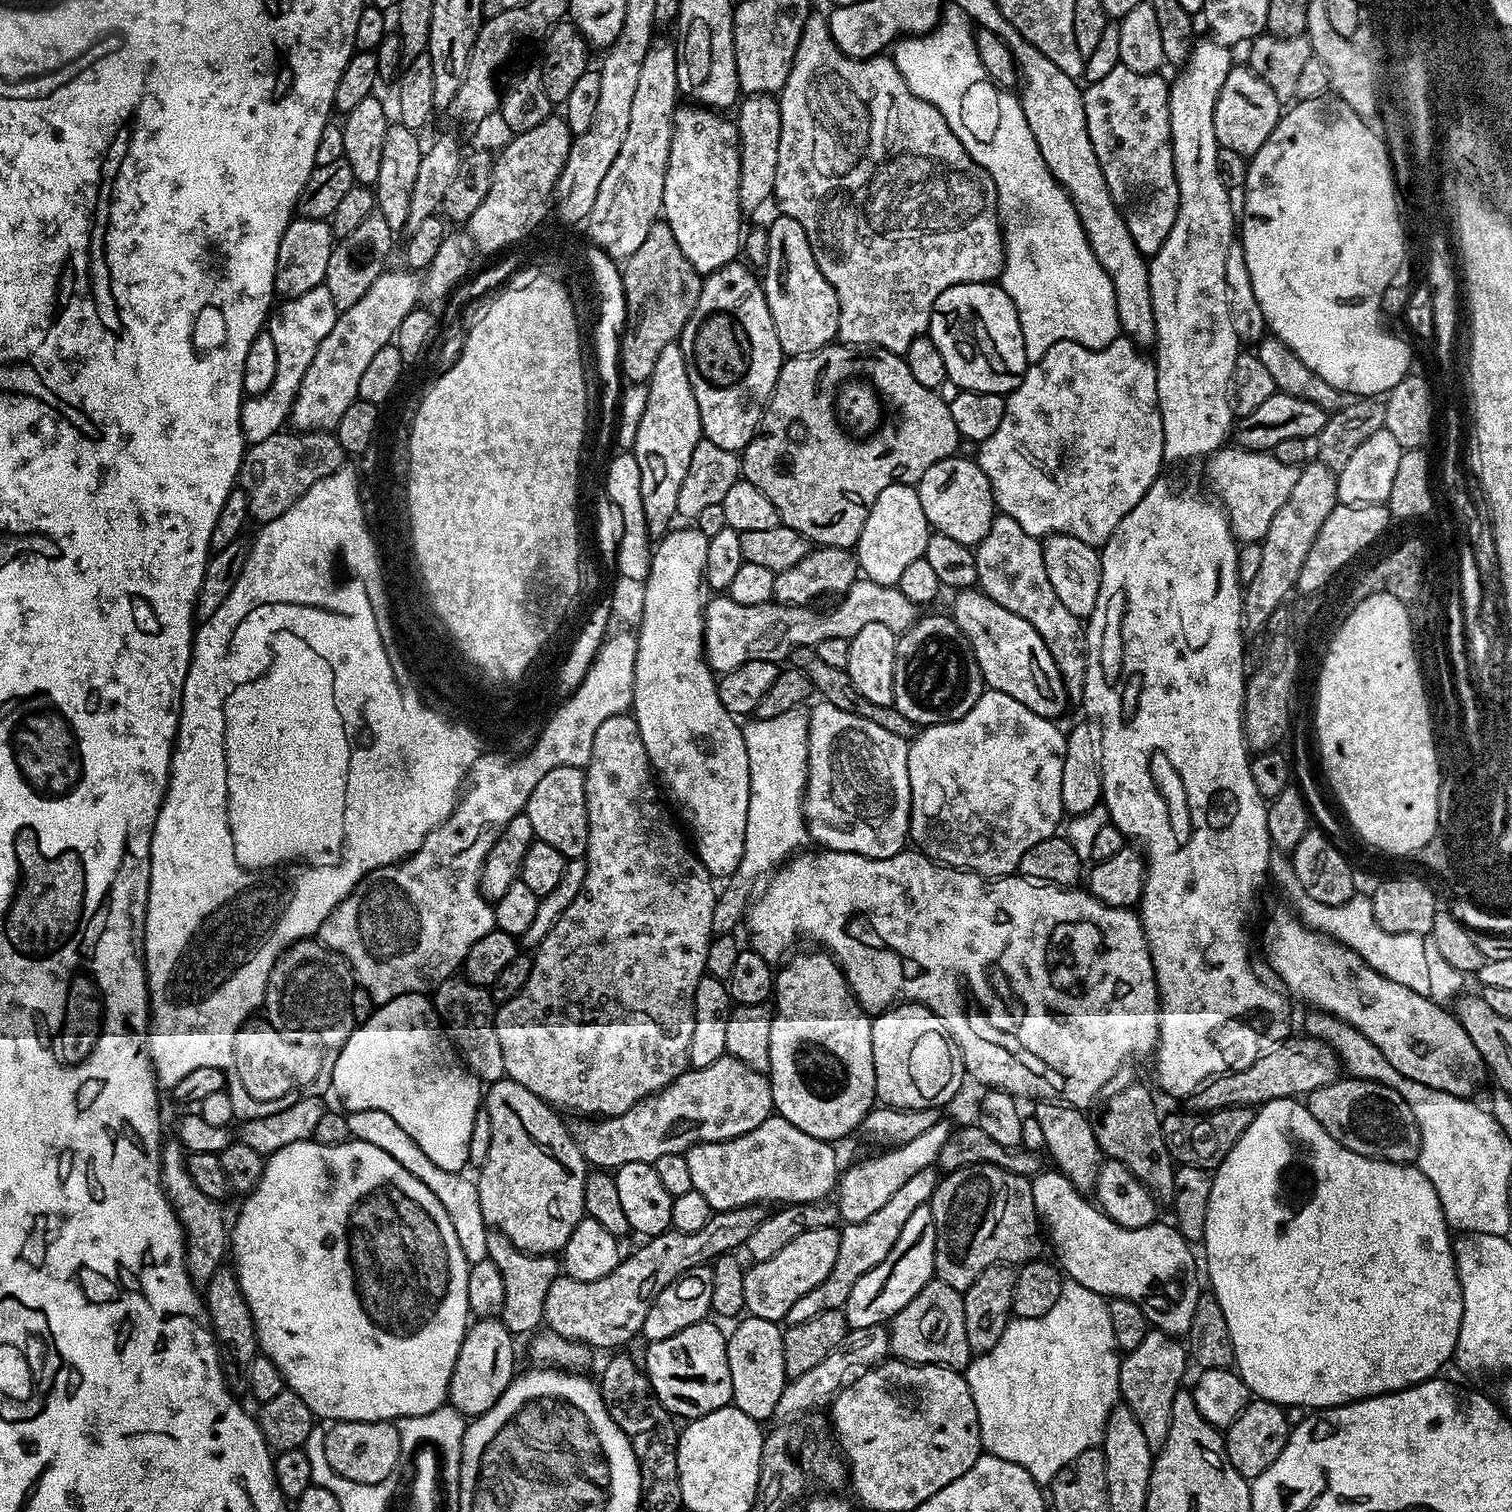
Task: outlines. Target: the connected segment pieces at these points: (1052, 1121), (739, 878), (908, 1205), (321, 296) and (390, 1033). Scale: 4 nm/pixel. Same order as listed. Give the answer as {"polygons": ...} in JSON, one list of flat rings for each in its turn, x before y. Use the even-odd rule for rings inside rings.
{"polygons":[[[1040,1102,1035,1105,1034,1115,1038,1126,1042,1129,1042,1134,1046,1137,1044,1147,1047,1155,1052,1155,1051,1162,1055,1167,1076,1187,1077,1191,1088,1194,1095,1189,1096,1179,1100,1173,1102,1165,1102,1153,1096,1141,1096,1130,1091,1119,1084,1117,1085,1113,1081,1109,1073,1108,1071,1104,1063,1102]],[[797,710,778,714,778,718,753,719,748,723,742,728,750,762,746,842,742,862,729,883,732,885,716,897,712,930,717,936,733,935,737,931,736,923,745,919,753,895,752,883,760,879,763,881,769,874,775,873,810,840,808,823,804,820,804,791,808,786,808,712]],[[935,1167,918,1170,918,1174,913,1174,879,1210,870,1214,870,1218,866,1218,866,1222,844,1224,839,1229,838,1258,834,1260,830,1274,826,1274,823,1282,814,1286,814,1290,802,1294,802,1298,798,1298,794,1306,790,1306,783,1323,791,1326,810,1322,810,1318,818,1318,818,1314,826,1310,843,1309,844,1304,850,1298,850,1290,854,1290,854,1282,858,1282,862,1274,870,1274,870,1270,874,1270,874,1266,878,1266,878,1262,882,1262,882,1258,890,1254,894,1242,898,1242,898,1234,902,1234,902,1226,906,1226,907,1219,910,1218,910,1214,914,1214,914,1210,918,1210,918,1206,931,1201,936,1193,937,1183,938,1172]],[[323,286,306,290,306,294,293,300,284,300,281,305,270,316,270,331,278,350,278,374,274,374,270,390,261,396,245,399,244,405,240,407,240,429,248,444,257,444,262,442,262,438,270,438,289,423,294,398,298,398,298,386,302,386,302,378,305,377,310,362,314,362,318,346,322,346,322,338,334,330,338,315,334,298,330,298,330,290]],[[419,992,402,994,377,1007,368,1021,357,1023,350,1038,335,1053,332,1086,348,1112,373,1108,390,1114,390,1118,394,1118,394,1122,398,1122,398,1126,422,1146,430,1162,442,1166,442,1170,463,1173,468,1164,470,1130,474,1130,474,1118,482,1108,482,1084,472,1069,461,1062,460,1053,439,1021,440,1016,431,999]]]}

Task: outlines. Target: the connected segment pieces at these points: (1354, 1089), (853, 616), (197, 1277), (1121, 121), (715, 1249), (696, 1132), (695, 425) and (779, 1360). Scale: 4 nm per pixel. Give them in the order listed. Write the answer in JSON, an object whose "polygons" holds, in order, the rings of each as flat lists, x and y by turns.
{"polygons":[[[1338,1078,1318,1090,1309,1092,1306,1103,1310,1114,1342,1146,1363,1156,1392,1160,1395,1164,1410,1164,1420,1153,1419,1143,1413,1142,1416,1119,1410,1114,1410,1106,1390,1086,1382,1086,1373,1080]],[[858,578,841,600,830,612,816,612,810,606,781,604,774,600,744,606,726,594,715,595,704,609,705,660,713,673,723,674,750,660,787,661,794,649,815,648,823,639,851,639,869,623,881,622,882,626,890,626,892,632,899,634,918,619,918,606,910,602,899,587,874,583,867,578]],[[172,1138,169,1144,167,1141,163,1145,160,1177,168,1194,168,1201,184,1227,188,1273,192,1275,192,1283,197,1286,208,1284,230,1252,230,1224,229,1221,224,1221,224,1212,220,1209,223,1207,217,1201,206,1198,206,1194,202,1194,202,1190,198,1190,198,1186,194,1184,194,1178,190,1178,186,1149,179,1139]],[[1119,64,1110,70,1110,74,1106,74,1106,78,1098,78,1098,82,1083,89,1086,126,1090,130,1090,142,1094,142,1094,154,1098,154,1098,162,1106,174,1116,205,1132,231,1132,237,1148,258,1155,256,1162,242,1166,242,1166,234,1170,234,1174,226,1180,205,1170,130,1170,84,1162,77,1155,72,1138,74,1138,70]],[[754,1204,725,1212,713,1212,706,1226,702,1226,702,1230,694,1230,694,1234,669,1230,660,1236,651,1237,633,1256,625,1255,620,1264,614,1266,610,1274,606,1274,606,1278,598,1278,594,1282,578,1282,561,1274,550,1286,550,1294,546,1294,544,1324,559,1336,575,1340,592,1350,619,1349,616,1348,619,1344,643,1333,646,1313,663,1288,670,1286,670,1282,691,1268,697,1268,700,1264,711,1265,720,1256,743,1249,750,1234,754,1234,754,1230,758,1230,764,1221,765,1215,765,1209]],[[725,1055,722,1058,718,1058,718,1062,714,1062,710,1066,705,1068,692,1068,687,1072,683,1072,680,1077,674,1082,670,1082,667,1087,656,1092,652,1096,647,1096,644,1100,639,1100,635,1106,630,1110,626,1110,626,1114,618,1114,617,1116,606,1116,597,1119,595,1122,584,1122,588,1124,572,1124,570,1131,576,1138,576,1145,582,1150,585,1160,589,1165,596,1170,615,1170,621,1168,623,1164,629,1164,630,1162,646,1162,652,1164,658,1158,662,1158,662,1154,683,1154,688,1149,693,1148,696,1144,702,1142,722,1142,723,1140,729,1140,730,1138,738,1138,742,1134,746,1134,750,1130,754,1130,758,1126,762,1126,762,1122,766,1122,766,1118,773,1115,774,1109,772,1107,772,1082,771,1079,764,1072,754,1070,750,1066,746,1066,746,1062,740,1062,738,1058,734,1058,730,1055]],[[679,343,666,346,658,354,654,374,648,379,648,397,642,422,638,422,638,434,630,449,642,473,642,510,646,510,646,526,652,538,665,536,673,527,678,513,678,490,690,470,690,457,694,446,702,439,698,398,694,398,694,386,690,386,690,374,686,358]],[[745,1315,740,1322,726,1336,732,1404,742,1410,742,1414,750,1414,750,1418,761,1422,771,1421,776,1415,778,1398,782,1398,782,1390,790,1380,784,1361,784,1334,781,1325,774,1320]]]}

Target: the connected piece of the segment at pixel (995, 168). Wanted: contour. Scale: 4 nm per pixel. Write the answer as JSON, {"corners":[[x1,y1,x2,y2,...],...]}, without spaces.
{"corners":[[945,7,939,24,932,31,909,34,895,41,895,48,894,59,902,78,906,78,906,86,910,86,910,90,918,94,918,98,930,102,930,106,934,106,938,114,946,118,950,130,954,130,972,160,992,175,997,189,1004,191,1005,188,1016,200,1028,196,1028,201,1024,204,1028,211,1028,220,1022,221,1017,226,1016,233,1007,237,1004,271,998,281,1014,302,1014,310,1018,310,1026,358,1030,362,1040,360,1046,350,1050,350,1050,346,1067,340,1078,342,1087,348,1104,348,1114,342,1122,332,1114,286,1106,270,1102,270,1098,258,1094,258,1094,250,1082,230,1082,222,1064,186,1052,177,1044,164,1042,154,1034,142,1034,134,1030,134,1030,126,1026,122,1026,114,1019,99,1015,95,1011,96,1008,93,1011,91,1005,90,986,74,986,66,982,66,976,52,974,28,968,15,961,8]]}

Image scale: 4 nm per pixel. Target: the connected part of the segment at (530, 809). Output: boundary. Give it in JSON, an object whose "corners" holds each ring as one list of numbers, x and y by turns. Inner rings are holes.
{"corners":[[558,766,550,774,538,778,534,794,530,794,526,814,530,818,532,835,542,842,550,842,554,850,562,850,569,858,580,858,588,850,588,811,586,810,586,786,581,769,574,766]]}

